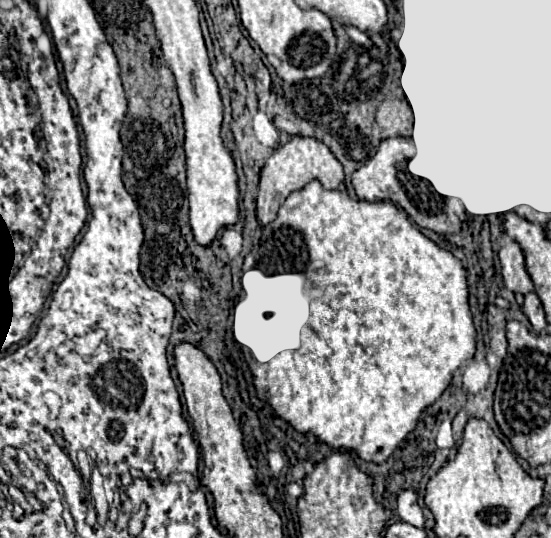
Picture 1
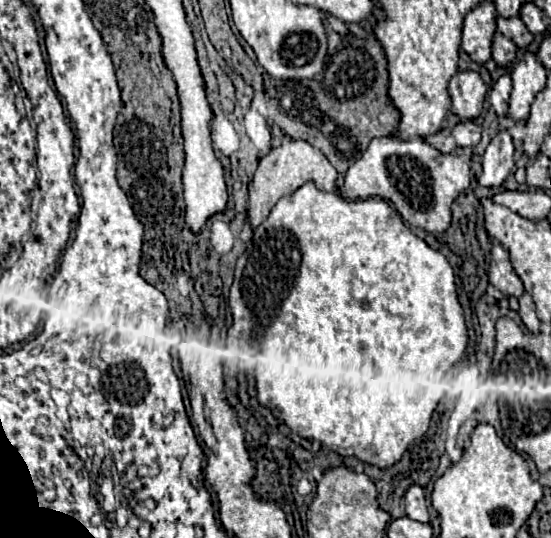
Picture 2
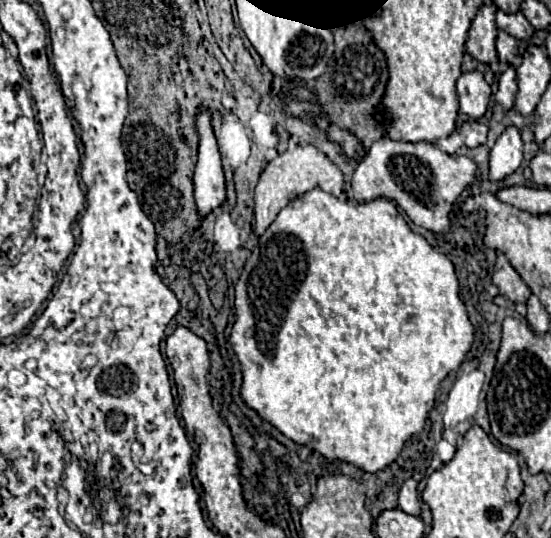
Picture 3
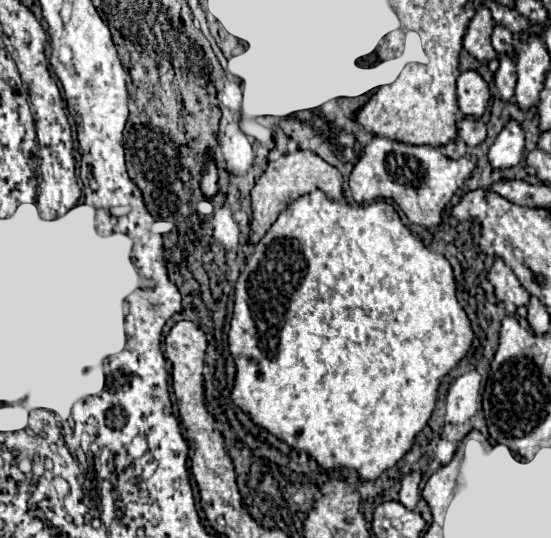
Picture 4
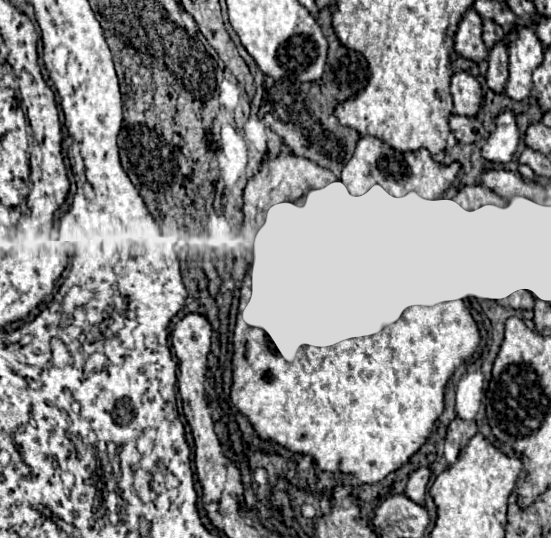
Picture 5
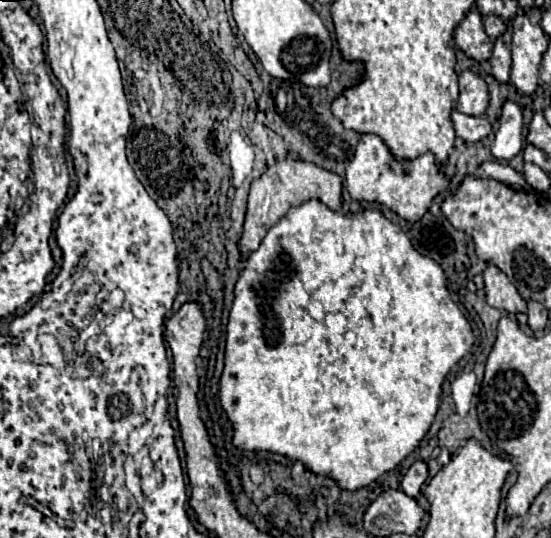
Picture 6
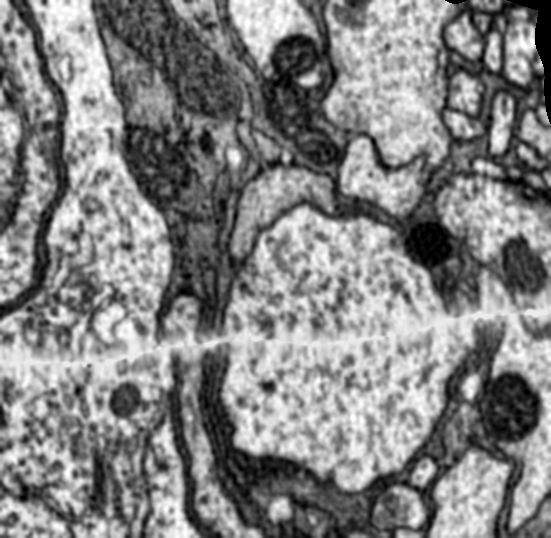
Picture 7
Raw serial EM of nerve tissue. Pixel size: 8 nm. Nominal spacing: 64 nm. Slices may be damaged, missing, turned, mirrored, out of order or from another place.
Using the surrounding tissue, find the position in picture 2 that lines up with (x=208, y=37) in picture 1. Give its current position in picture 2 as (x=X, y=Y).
(x=201, y=36)

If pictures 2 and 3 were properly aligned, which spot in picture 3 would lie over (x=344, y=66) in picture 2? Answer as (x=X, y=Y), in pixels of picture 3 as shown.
(x=351, y=67)

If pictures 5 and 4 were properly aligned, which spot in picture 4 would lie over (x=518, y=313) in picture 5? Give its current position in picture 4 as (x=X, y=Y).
(x=512, y=313)

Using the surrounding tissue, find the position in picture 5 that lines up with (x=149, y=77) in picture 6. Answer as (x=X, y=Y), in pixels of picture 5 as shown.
(x=143, y=77)

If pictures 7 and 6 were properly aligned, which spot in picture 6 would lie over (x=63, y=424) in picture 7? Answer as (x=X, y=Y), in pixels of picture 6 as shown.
(x=57, y=424)

